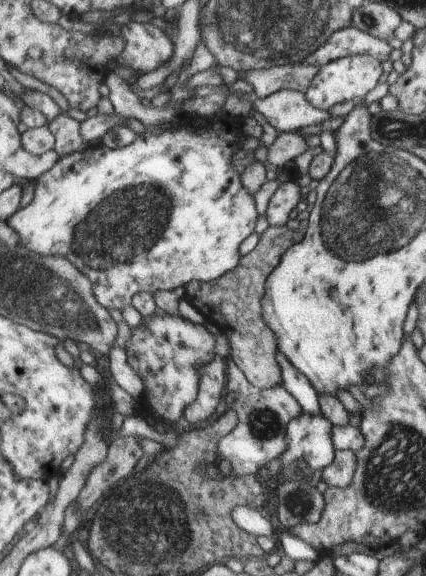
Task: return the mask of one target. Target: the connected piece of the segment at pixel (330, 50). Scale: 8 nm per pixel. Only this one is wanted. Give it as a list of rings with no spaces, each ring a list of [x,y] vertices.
[[[352,25],[351,28],[341,28],[333,32],[321,48],[317,48],[300,63],[321,68],[337,58],[353,56],[353,54],[367,54],[367,56],[375,56],[375,60],[387,61],[391,48],[385,40],[371,36],[371,33],[362,32]]]

